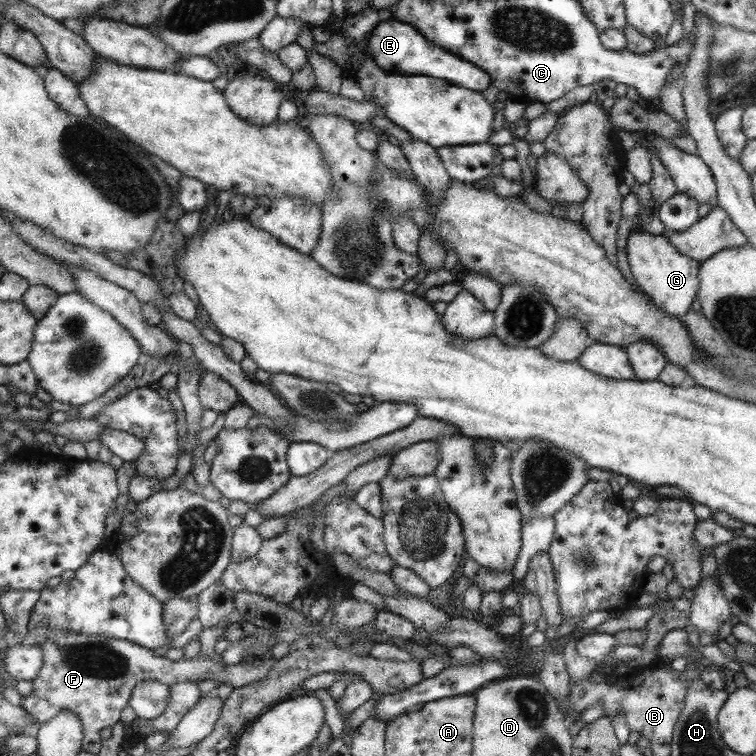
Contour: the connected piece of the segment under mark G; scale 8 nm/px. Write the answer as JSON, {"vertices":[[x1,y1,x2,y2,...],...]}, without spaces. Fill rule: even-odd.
{"vertices":[[637,226,633,227,627,237,625,252,630,272,642,292,651,299,654,306,681,319,690,310,699,288,699,263,687,255,681,255,663,233,653,235]]}

